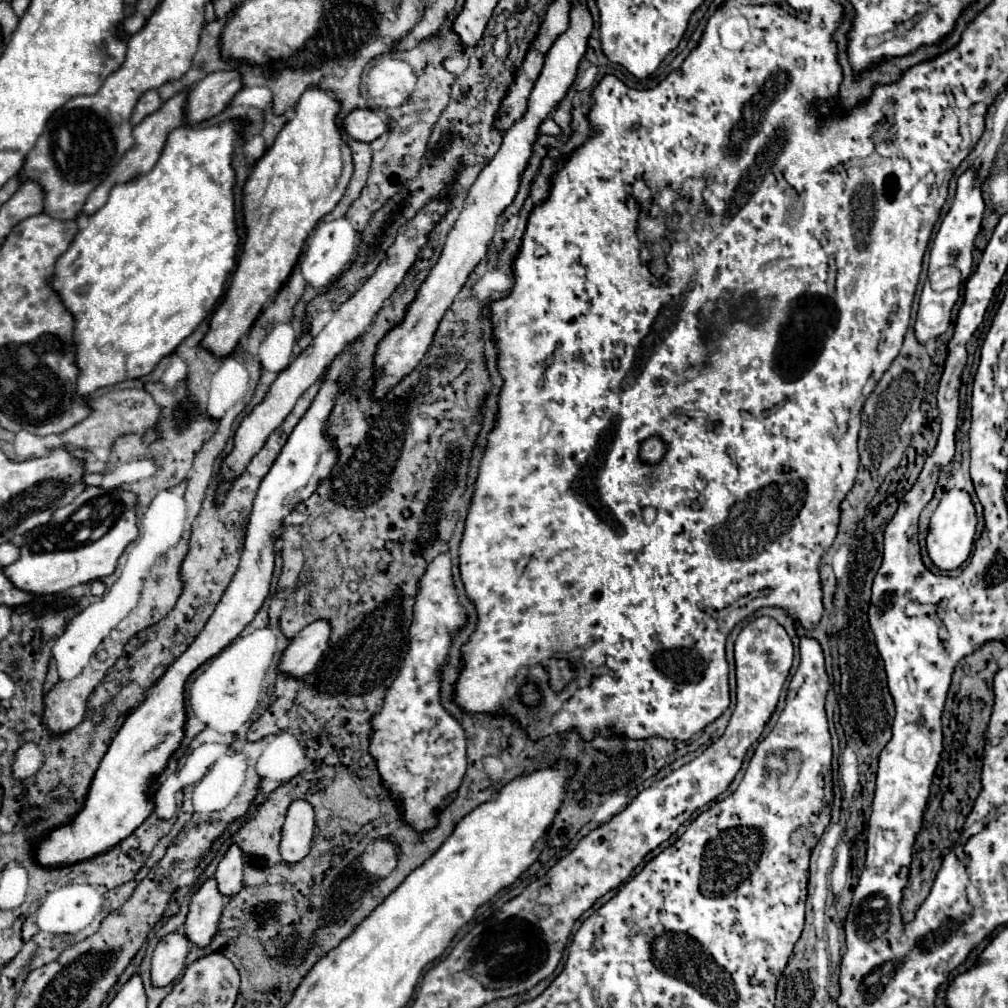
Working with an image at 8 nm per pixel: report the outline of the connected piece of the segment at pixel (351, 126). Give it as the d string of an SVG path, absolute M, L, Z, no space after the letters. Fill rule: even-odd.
M370 108L352 110L344 118L342 126L344 126L346 134L352 136L358 142L372 142L372 140L376 140L378 136L382 136L388 130L386 118L380 112L370 110Z

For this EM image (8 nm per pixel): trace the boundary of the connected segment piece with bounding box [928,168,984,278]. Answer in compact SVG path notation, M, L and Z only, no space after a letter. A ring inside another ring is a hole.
M968 168L958 178L958 188L956 188L954 202L952 202L946 218L942 220L942 226L940 226L940 230L936 234L936 240L934 240L934 246L932 246L932 252L930 252L930 270L928 270L928 274L932 274L940 266L956 264L964 278L970 276L970 262L972 262L974 238L980 232L980 222L982 222L982 214L984 214L982 184L984 184L984 178L980 178L974 168ZM950 252L958 252L958 258L950 258Z

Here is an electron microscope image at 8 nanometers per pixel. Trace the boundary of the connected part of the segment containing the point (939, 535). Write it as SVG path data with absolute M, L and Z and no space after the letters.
M964 490L946 492L944 498L940 500L936 512L930 518L930 530L928 530L928 538L926 538L928 556L934 562L934 566L940 570L960 568L966 562L966 558L970 556L974 534L976 534L976 510L972 506L968 492L964 492Z

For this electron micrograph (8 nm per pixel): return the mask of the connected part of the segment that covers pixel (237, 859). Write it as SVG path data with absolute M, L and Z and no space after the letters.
M230 844L228 852L222 856L216 868L216 882L222 894L234 896L242 888L242 866L246 862L246 854L238 844Z

